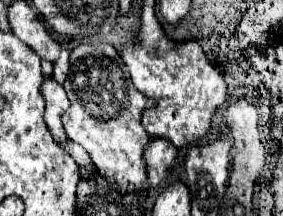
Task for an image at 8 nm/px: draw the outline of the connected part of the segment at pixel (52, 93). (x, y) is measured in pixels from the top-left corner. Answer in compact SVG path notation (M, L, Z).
M45 79L43 95L45 95L45 101L47 101L47 105L45 105L45 123L47 123L53 139L59 145L63 145L67 141L67 135L63 131L61 115L71 105L69 99L67 99L67 93L65 93L65 89L55 79Z

